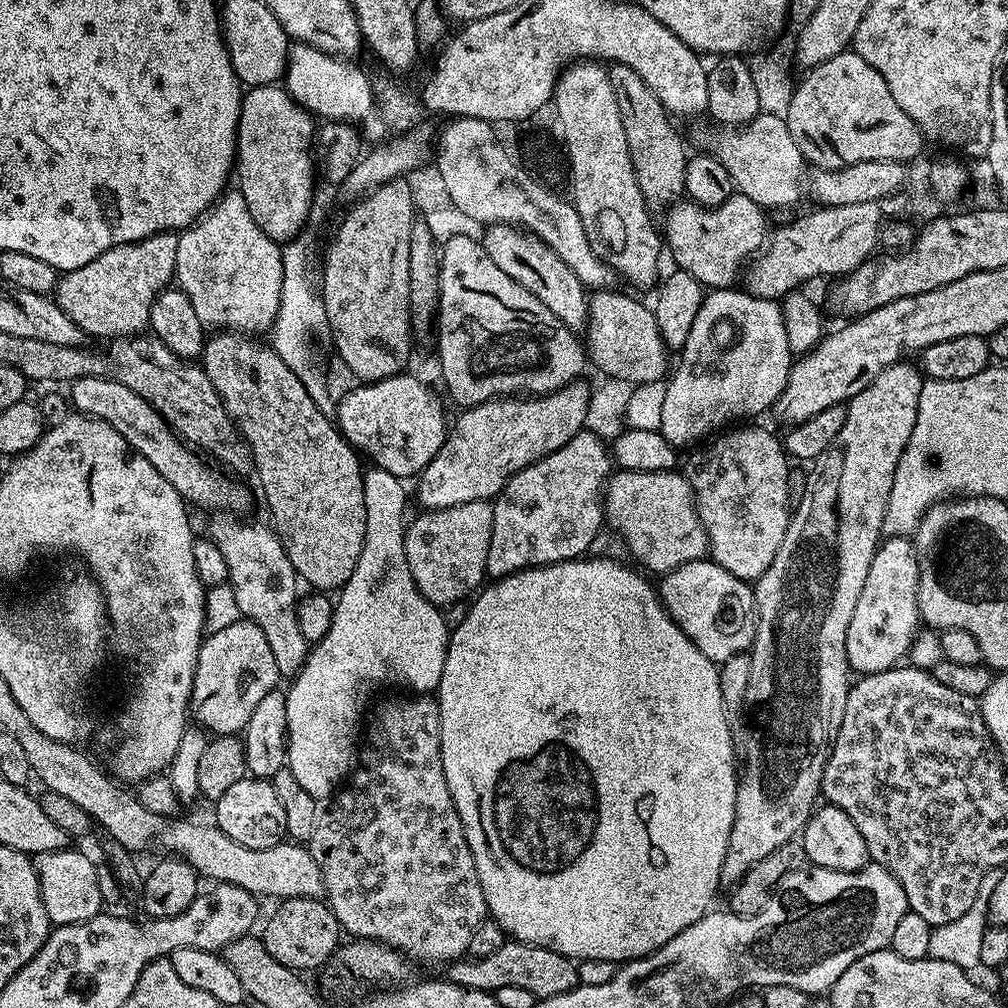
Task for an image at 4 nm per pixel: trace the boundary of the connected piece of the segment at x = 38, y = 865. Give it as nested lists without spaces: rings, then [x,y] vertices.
[[[75,847],[60,848],[57,852],[37,852],[32,864],[38,874],[38,886],[46,914],[53,925],[84,924],[90,918],[101,915],[104,899],[98,890],[98,867],[84,852],[75,852]]]

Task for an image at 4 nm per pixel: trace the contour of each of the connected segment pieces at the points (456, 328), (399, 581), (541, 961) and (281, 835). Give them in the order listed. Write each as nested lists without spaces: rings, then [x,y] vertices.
[[[452,236],[445,239],[442,244],[442,251],[439,253],[440,262],[440,294],[438,305],[438,316],[440,312],[440,325],[436,328],[436,348],[440,351],[440,370],[444,374],[444,384],[448,387],[448,392],[454,399],[460,403],[460,406],[471,406],[481,404],[487,400],[495,400],[501,396],[511,396],[513,394],[531,394],[534,396],[544,396],[548,392],[557,392],[559,388],[565,388],[566,385],[579,381],[581,379],[580,371],[586,364],[586,348],[575,331],[564,325],[558,318],[558,314],[552,313],[547,306],[542,306],[526,286],[518,286],[510,274],[501,270],[493,260],[490,254],[486,254],[483,243],[475,240],[471,236]]]
[[[375,466],[364,468],[364,501],[368,517],[358,566],[354,566],[354,574],[350,574],[335,597],[330,630],[311,645],[302,670],[297,676],[291,677],[289,684],[292,685],[286,688],[286,767],[292,771],[294,778],[298,778],[302,790],[306,790],[306,794],[310,794],[317,802],[327,801],[357,767],[358,741],[362,736],[364,707],[368,699],[379,688],[404,688],[400,690],[412,694],[435,693],[446,666],[450,625],[445,613],[416,589],[414,574],[410,574],[410,565],[406,563],[404,511],[408,508],[410,492],[404,489],[404,484],[405,481],[390,474],[390,470]]]
[[[506,942],[494,954],[454,960],[447,965],[446,976],[463,988],[477,988],[493,994],[502,986],[518,986],[522,990],[530,990],[530,994],[542,1000],[558,994],[566,994],[578,984],[576,964],[573,961],[567,960],[565,956],[554,950],[519,942]]]
[[[245,778],[234,782],[222,798],[214,801],[216,817],[214,823],[234,842],[242,842],[242,846],[250,846],[250,850],[266,850],[266,846],[278,846],[285,843],[286,810],[282,810],[282,801],[278,798],[278,790],[274,790],[271,779]]]

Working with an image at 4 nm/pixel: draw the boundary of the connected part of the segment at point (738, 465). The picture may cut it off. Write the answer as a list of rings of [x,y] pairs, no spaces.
[[[736,428],[733,432],[727,432],[725,431],[707,442],[701,443],[699,447],[692,450],[697,450],[697,452],[689,454],[684,468],[682,464],[682,474],[690,482],[692,492],[696,495],[696,509],[700,515],[700,521],[704,523],[704,529],[708,532],[708,551],[711,559],[715,560],[718,566],[730,570],[730,574],[734,574],[740,580],[755,582],[759,580],[762,574],[766,574],[766,570],[770,570],[770,562],[774,562],[774,554],[778,554],[778,546],[782,546],[782,538],[786,538],[786,530],[790,519],[790,501],[787,492],[787,472],[790,467],[790,457],[784,451],[781,437],[779,435],[775,436],[772,432],[767,432],[764,428]]]

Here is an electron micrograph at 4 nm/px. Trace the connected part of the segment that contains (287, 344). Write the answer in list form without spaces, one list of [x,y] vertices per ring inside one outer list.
[[[304,238],[289,240],[283,245],[280,253],[282,258],[282,298],[278,306],[278,314],[270,329],[270,346],[298,374],[298,382],[306,386],[310,398],[318,407],[327,409],[328,405],[328,380],[324,377],[324,368],[316,361],[316,348],[312,345],[312,324],[308,319],[311,316],[319,317],[322,312],[322,300],[318,295],[317,285],[312,284],[312,272],[308,267],[312,264],[312,252]]]

